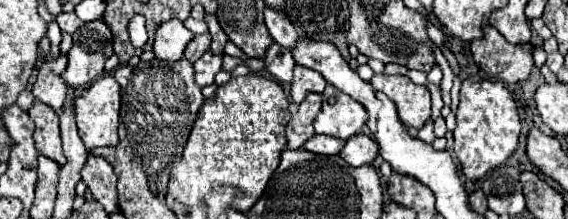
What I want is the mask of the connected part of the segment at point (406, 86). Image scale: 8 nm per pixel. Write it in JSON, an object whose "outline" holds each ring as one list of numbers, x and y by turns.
{"outline":[[374,73,370,85,396,103,398,115,406,127,420,129,430,117,430,91,412,83,406,75]]}

